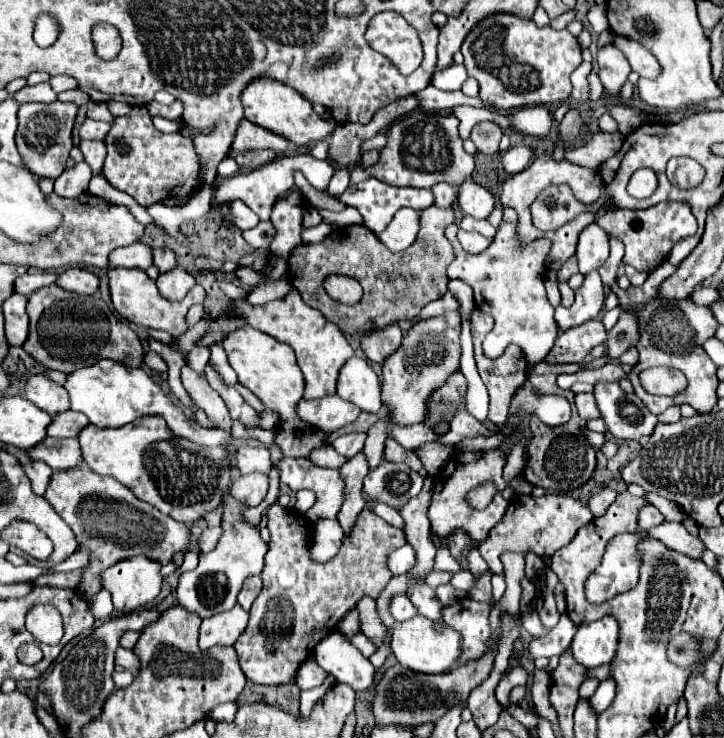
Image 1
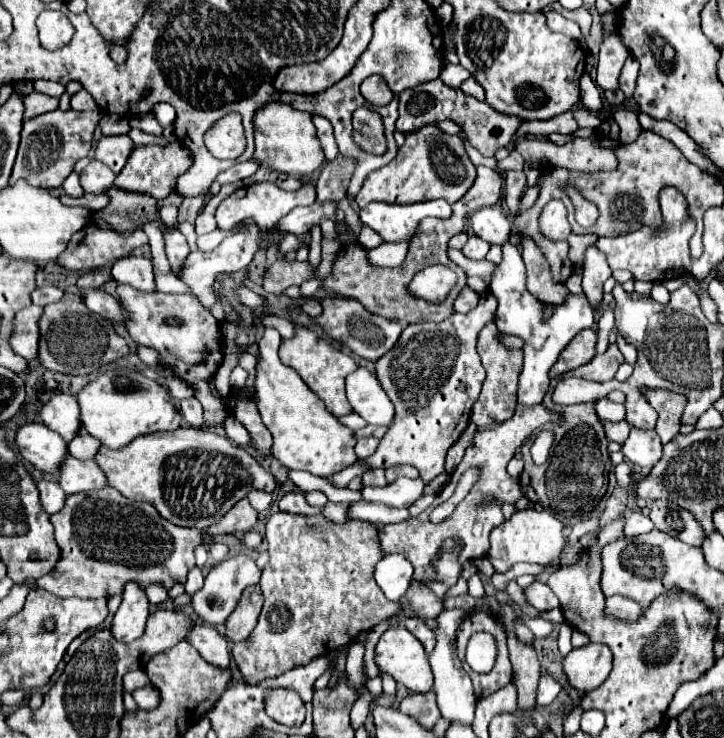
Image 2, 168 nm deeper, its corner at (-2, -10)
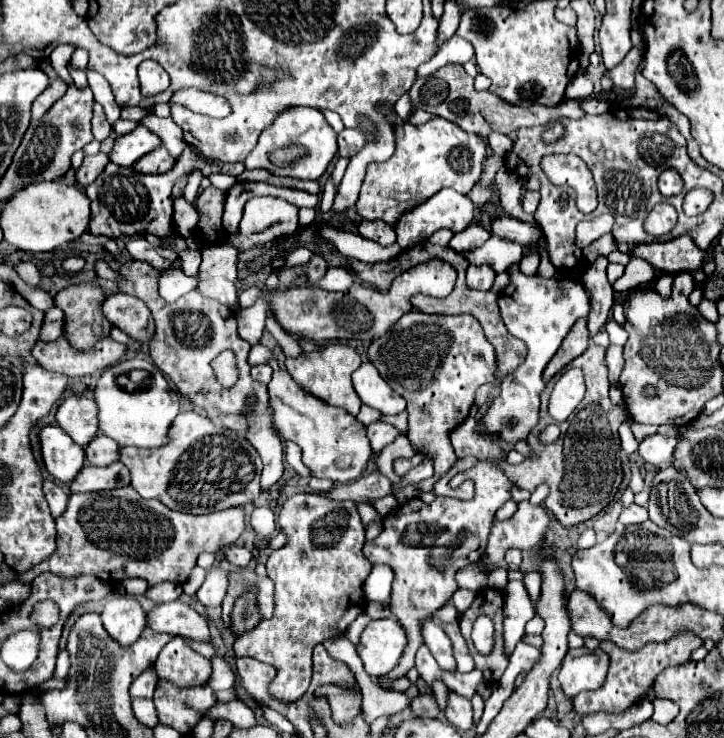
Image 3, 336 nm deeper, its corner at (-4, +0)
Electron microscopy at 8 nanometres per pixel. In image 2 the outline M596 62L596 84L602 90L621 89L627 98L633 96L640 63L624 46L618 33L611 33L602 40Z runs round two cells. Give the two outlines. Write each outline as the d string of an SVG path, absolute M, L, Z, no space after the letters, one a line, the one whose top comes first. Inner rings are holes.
M611 33L602 40L598 61L596 62L596 84L602 90L619 89L619 75L630 56L630 51L618 33Z
M630 55L621 70L621 75L619 75L619 89L623 91L623 95L627 98L633 96L639 69L640 63Z

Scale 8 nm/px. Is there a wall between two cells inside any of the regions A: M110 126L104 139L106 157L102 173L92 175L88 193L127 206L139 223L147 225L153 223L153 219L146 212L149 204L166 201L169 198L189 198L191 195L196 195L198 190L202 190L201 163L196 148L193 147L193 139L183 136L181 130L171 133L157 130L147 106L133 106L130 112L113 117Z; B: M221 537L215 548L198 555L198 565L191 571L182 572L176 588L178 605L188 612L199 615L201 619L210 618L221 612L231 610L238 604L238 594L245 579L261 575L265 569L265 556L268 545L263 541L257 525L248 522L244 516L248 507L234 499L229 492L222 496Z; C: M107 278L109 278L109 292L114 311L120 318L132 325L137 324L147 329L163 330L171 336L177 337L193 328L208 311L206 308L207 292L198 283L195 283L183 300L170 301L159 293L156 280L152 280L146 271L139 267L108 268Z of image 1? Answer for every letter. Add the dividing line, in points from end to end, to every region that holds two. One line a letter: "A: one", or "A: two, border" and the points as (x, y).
A: two, border (102, 172), (104, 177), (114, 187), (128, 193), (141, 206), (145, 207)
B: one
C: two, border (205, 306), (203, 304), (195, 304), (187, 312), (185, 315), (186, 329)

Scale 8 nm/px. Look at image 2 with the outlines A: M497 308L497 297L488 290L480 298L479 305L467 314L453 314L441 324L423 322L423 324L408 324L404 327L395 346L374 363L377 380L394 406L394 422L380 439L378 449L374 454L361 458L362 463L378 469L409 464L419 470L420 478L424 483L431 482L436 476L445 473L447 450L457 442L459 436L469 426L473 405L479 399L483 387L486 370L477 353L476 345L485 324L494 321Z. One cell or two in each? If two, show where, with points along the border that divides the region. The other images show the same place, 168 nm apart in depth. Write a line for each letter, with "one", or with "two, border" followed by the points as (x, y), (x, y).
A: one

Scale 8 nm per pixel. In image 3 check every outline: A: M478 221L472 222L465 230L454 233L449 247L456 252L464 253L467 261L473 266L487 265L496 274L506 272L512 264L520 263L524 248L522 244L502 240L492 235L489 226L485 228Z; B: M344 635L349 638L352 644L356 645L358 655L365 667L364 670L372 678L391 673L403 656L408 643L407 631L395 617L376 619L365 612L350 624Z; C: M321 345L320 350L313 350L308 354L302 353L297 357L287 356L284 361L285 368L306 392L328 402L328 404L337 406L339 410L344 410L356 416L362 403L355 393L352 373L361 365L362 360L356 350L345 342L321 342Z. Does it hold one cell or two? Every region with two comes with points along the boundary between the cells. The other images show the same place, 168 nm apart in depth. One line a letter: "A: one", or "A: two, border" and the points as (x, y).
A: two, border (492, 235), (477, 247), (464, 253)
B: two, border (373, 617), (361, 632), (356, 644)
C: one

